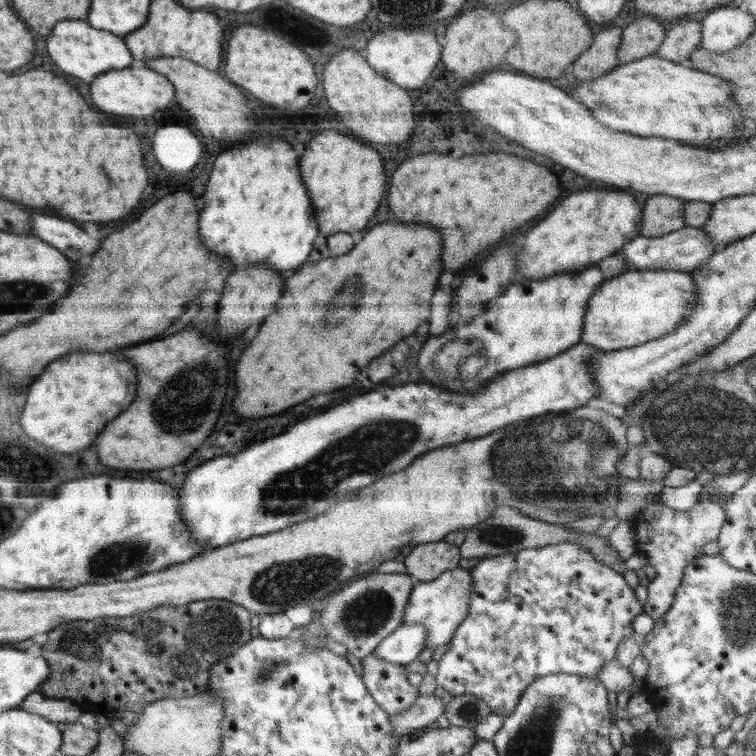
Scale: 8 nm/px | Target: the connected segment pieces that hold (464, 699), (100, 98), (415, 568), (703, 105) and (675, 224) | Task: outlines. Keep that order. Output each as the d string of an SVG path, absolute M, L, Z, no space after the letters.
M471 694L446 697L444 715L451 726L473 730L491 712L486 702Z
M146 66L108 70L90 82L90 92L92 92L90 98L98 108L126 116L148 116L158 110L170 110L176 104L174 85L163 74L158 74Z
M442 540L413 547L402 561L415 581L430 582L439 574L458 568L460 559L459 546Z
M650 55L646 58L640 58L640 60L626 62L626 64L619 64L614 70L606 72L604 76L596 78L596 80L580 80L580 84L576 87L572 87L572 91L569 93L578 99L580 103L585 104L593 116L602 122L602 125L608 126L611 130L616 130L617 132L630 133L642 137L661 137L673 139L674 141L687 143L692 146L710 146L710 142L722 142L722 144L730 144L732 140L736 140L736 124L734 124L734 118L730 116L730 112L734 112L734 83L726 81L720 77L714 76L713 74L708 74L707 72L698 70L696 68L691 68L690 65L686 63L676 63L666 58L660 58L660 56Z
M666 194L652 195L643 205L642 225L640 225L642 236L661 237L686 226L684 199Z

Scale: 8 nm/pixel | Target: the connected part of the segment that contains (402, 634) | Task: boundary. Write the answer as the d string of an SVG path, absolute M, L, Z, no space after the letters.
M421 625L399 626L375 646L373 654L390 665L408 665L425 650L425 631Z

